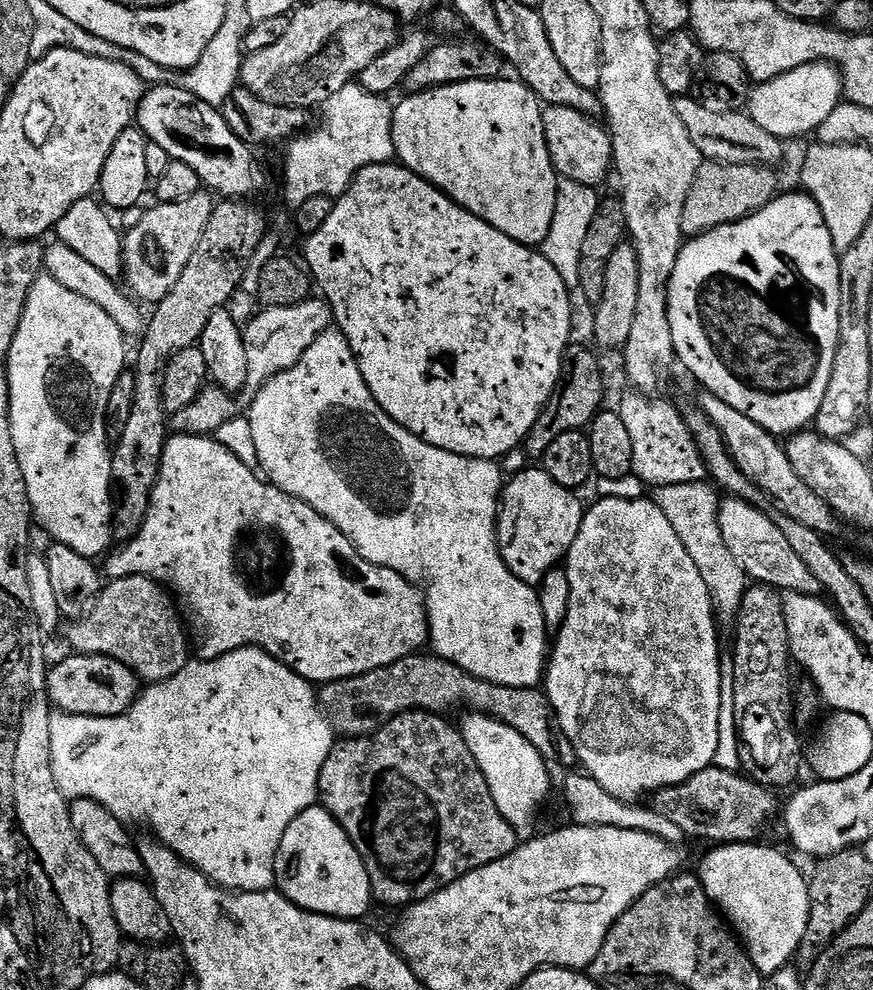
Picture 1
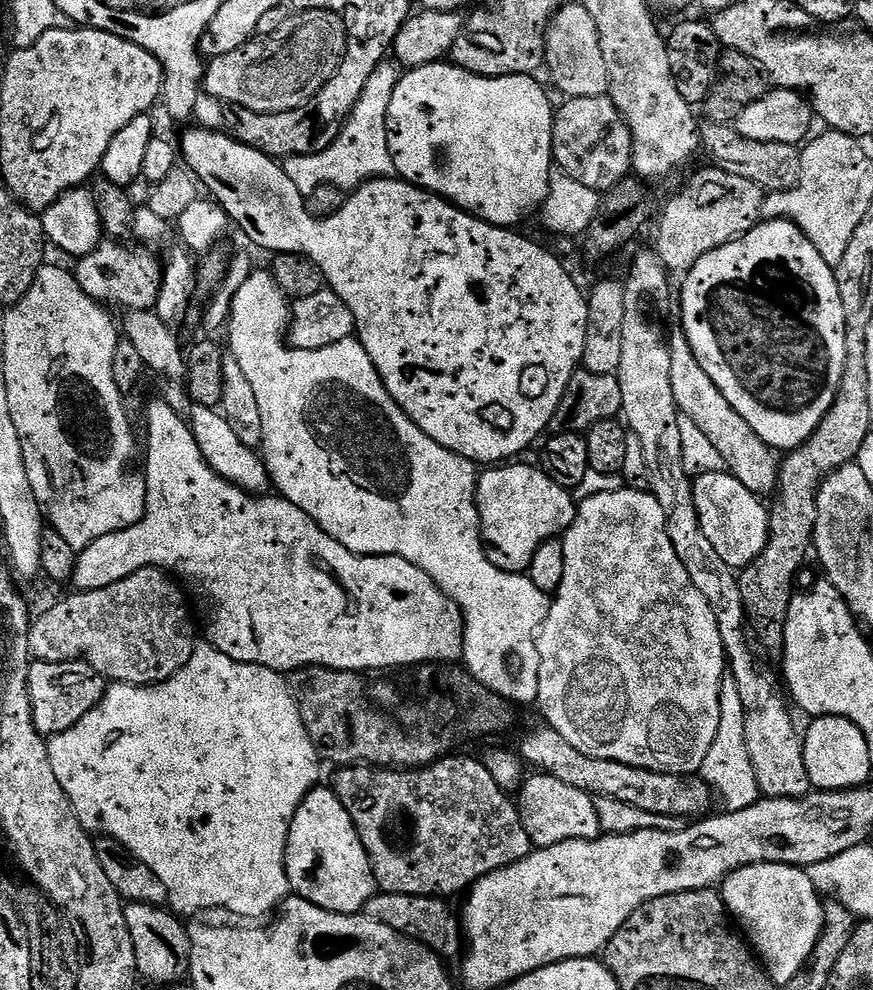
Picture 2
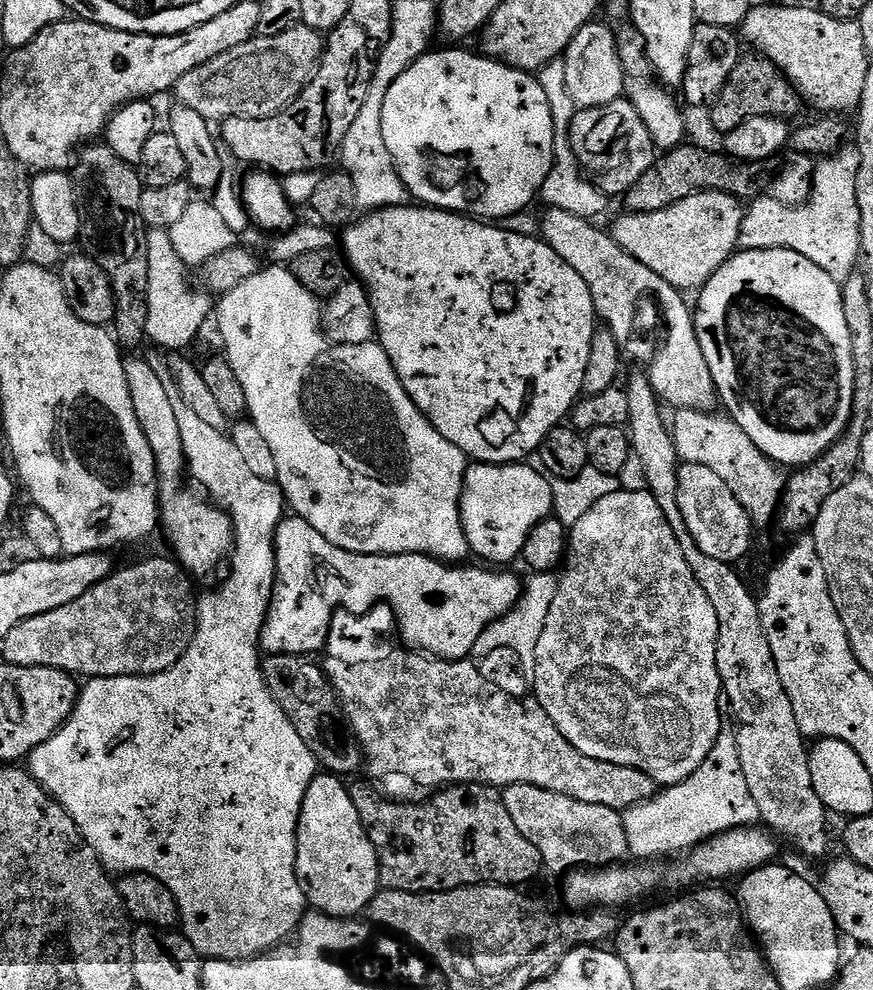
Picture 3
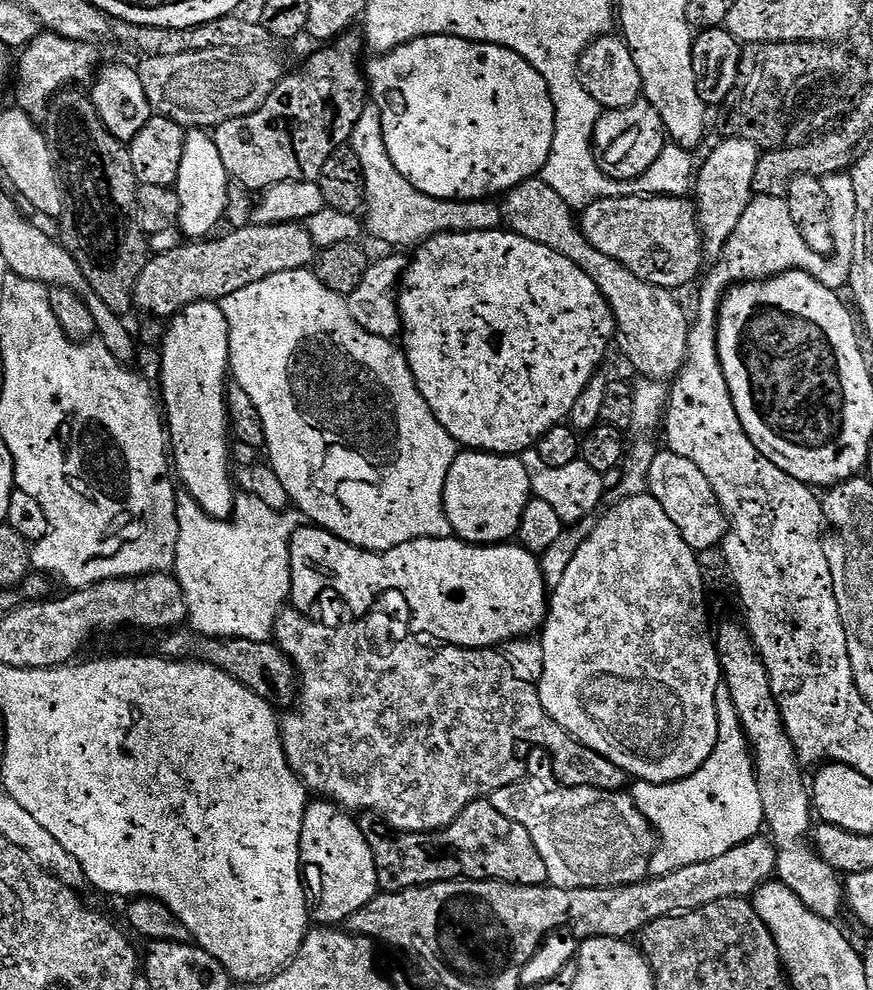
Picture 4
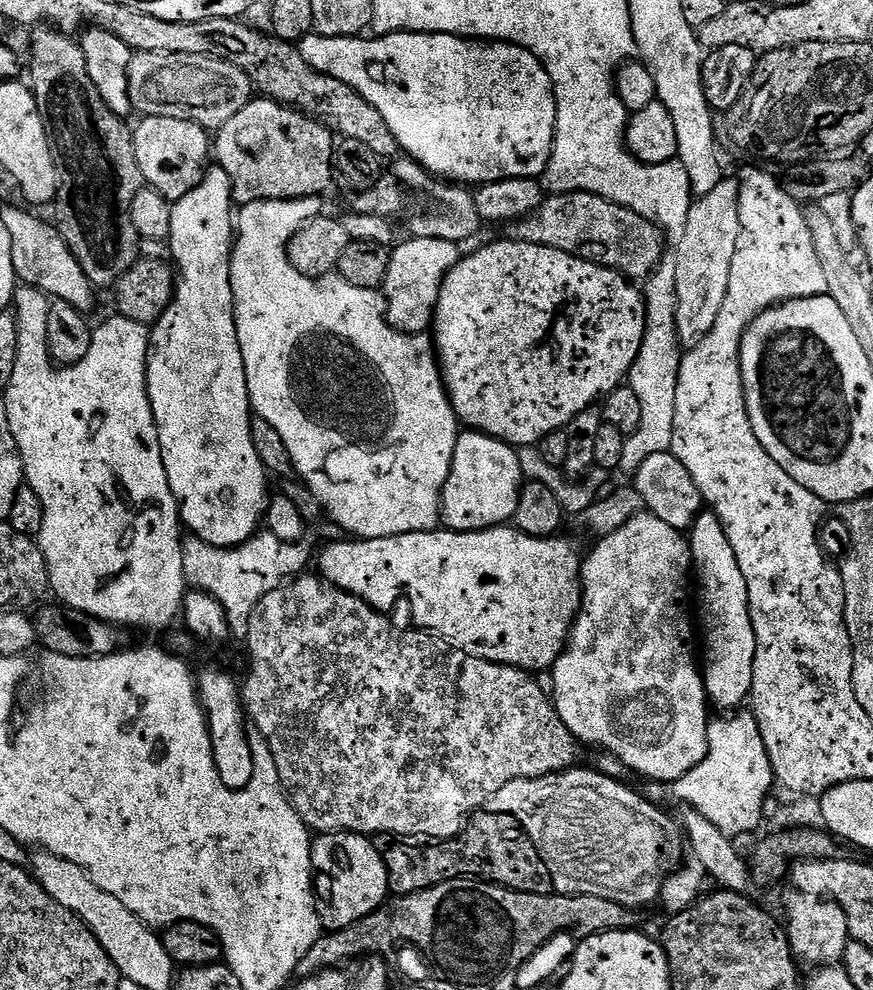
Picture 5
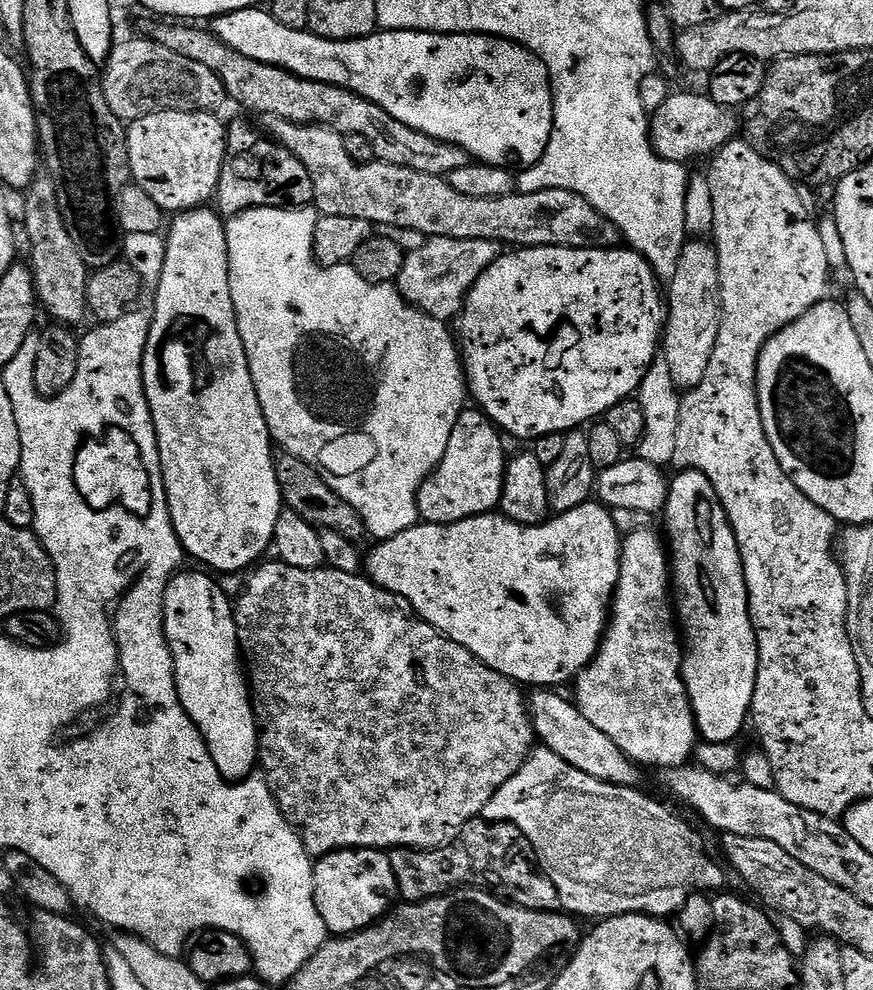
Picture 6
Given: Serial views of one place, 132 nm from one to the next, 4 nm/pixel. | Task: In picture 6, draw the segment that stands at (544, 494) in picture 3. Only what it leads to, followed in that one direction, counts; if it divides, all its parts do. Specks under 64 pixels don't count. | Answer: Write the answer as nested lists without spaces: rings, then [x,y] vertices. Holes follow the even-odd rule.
[[[472,406],[465,407],[454,426],[454,434],[450,434],[442,462],[425,478],[416,495],[423,523],[453,524],[499,509],[506,463],[500,432],[483,412]]]

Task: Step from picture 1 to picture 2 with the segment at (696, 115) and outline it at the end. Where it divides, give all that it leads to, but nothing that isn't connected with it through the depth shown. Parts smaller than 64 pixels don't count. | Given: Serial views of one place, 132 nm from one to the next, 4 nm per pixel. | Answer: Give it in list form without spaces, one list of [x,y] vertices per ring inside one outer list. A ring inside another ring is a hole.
[[[715,122],[701,123],[700,143],[703,151],[708,151],[708,156],[715,167],[721,168],[723,172],[730,174],[738,174],[738,178],[750,178],[750,182],[754,182],[758,187],[764,189],[765,193],[769,192],[785,192],[796,186],[800,180],[800,148],[795,144],[787,144],[786,142],[754,142],[750,138],[742,138],[742,134],[738,134],[735,126],[726,124],[717,124]]]

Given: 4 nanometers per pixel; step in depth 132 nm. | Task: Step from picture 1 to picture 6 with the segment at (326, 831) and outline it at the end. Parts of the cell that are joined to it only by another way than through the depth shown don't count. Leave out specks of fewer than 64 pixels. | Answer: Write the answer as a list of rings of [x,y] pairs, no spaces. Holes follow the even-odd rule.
[[[342,848],[315,861],[314,902],[332,936],[360,932],[381,919],[397,899],[396,879],[388,852],[374,848]]]

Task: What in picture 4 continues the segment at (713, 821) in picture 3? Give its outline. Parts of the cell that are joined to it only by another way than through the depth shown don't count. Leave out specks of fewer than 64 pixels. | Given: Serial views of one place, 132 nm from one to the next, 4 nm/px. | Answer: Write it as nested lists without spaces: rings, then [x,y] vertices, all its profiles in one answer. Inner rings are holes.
[[[723,682],[716,691],[716,713],[718,714],[718,742],[710,758],[706,758],[704,765],[694,770],[694,774],[669,784],[636,780],[631,785],[632,801],[636,803],[638,810],[642,810],[642,814],[656,831],[658,847],[650,862],[652,876],[665,876],[682,870],[682,866],[694,866],[694,862],[710,862],[710,858],[718,858],[718,854],[726,854],[727,850],[732,850],[734,846],[759,835],[765,825],[762,796],[756,781],[756,761],[752,755],[752,748],[748,745],[748,736],[738,718],[738,710],[734,710],[734,698],[730,698],[730,690]]]

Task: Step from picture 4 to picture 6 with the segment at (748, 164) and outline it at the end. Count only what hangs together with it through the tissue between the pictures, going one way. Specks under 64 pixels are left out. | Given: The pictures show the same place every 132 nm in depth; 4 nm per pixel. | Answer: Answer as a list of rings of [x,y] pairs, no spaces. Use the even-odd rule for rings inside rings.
[[[692,238],[684,245],[674,270],[674,278],[666,288],[666,323],[662,337],[662,358],[670,366],[670,378],[677,388],[687,390],[702,382],[714,342],[720,329],[720,275],[718,254],[711,243]]]

